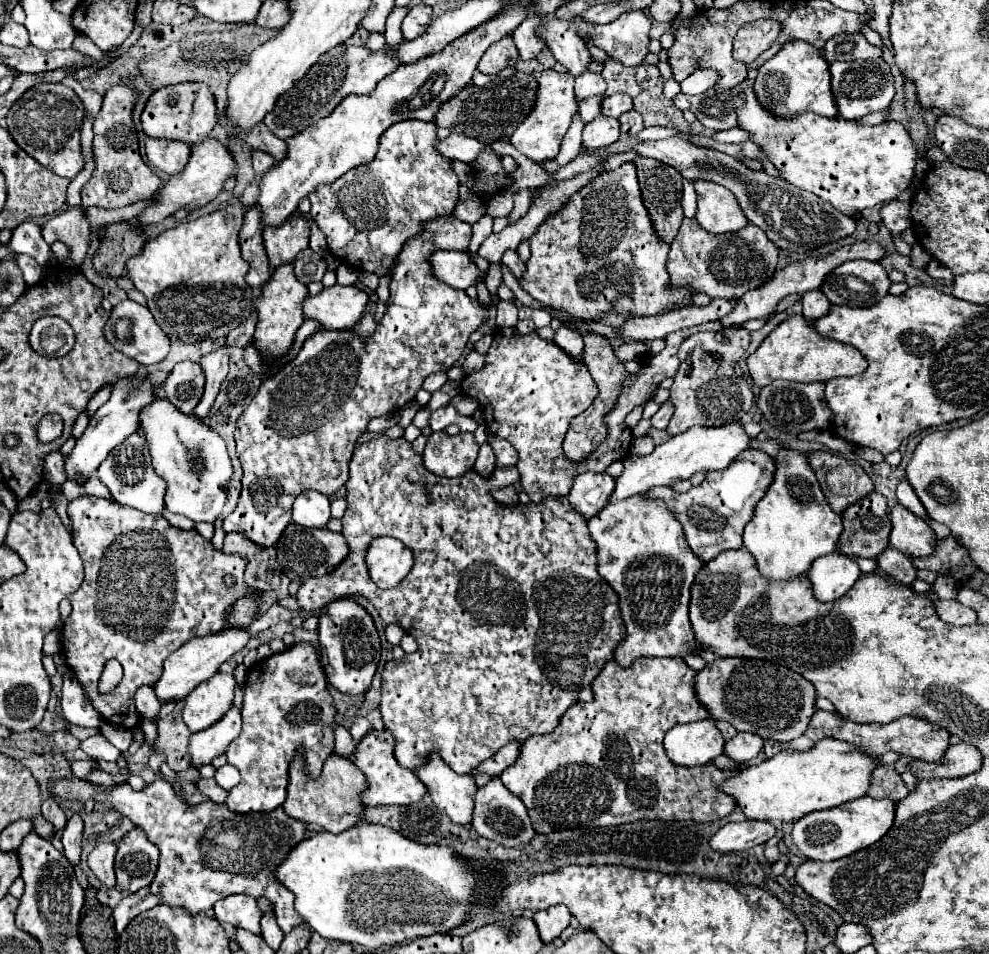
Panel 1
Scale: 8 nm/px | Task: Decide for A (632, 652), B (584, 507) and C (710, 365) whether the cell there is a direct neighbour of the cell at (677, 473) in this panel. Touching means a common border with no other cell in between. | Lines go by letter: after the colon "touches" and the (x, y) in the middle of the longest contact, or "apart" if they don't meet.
A: touches (629, 497)
B: touches (612, 491)
C: touches (704, 426)

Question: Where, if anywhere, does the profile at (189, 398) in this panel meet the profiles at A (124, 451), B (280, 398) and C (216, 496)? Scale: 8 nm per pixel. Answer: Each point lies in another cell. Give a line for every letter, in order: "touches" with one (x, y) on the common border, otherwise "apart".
A: apart
B: apart
C: touches (176, 407)

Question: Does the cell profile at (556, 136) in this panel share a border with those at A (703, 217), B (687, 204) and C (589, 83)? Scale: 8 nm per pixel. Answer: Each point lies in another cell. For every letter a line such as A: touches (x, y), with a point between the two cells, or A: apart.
A: apart
B: apart
C: touches (574, 90)

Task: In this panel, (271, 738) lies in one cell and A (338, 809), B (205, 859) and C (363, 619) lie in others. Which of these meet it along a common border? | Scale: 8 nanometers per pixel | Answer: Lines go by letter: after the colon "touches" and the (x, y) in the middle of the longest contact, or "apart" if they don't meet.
A: touches (305, 772)
B: touches (251, 811)
C: touches (323, 671)

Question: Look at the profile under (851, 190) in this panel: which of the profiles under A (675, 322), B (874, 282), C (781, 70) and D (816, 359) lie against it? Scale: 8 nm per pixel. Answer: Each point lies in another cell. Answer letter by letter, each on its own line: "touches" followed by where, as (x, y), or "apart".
A: apart
B: apart
C: touches (789, 115)
D: apart

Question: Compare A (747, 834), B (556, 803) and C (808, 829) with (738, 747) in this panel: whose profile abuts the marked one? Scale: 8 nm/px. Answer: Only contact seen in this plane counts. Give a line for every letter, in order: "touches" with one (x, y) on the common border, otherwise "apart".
A: apart
B: touches (733, 759)
C: apart

